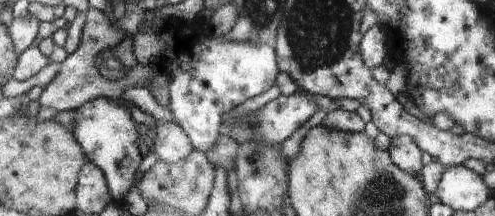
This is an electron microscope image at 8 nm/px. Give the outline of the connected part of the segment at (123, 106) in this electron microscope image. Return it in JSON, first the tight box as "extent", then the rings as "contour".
{"extent":[74,97,145,200],"contour":[[[99,97],[81,106],[77,110],[77,124],[74,133],[84,146],[87,161],[96,163],[104,171],[113,198],[120,200],[133,190],[135,183],[138,183],[139,173],[137,170],[141,170],[141,162],[145,162],[145,154],[141,154],[141,126],[138,126],[137,118],[133,118],[131,105],[126,101],[118,102],[115,99],[115,97]]]}

